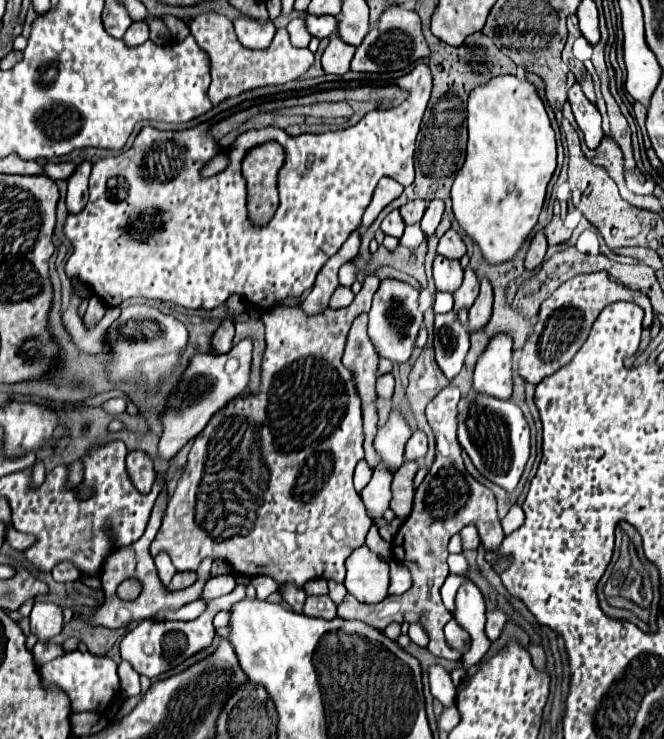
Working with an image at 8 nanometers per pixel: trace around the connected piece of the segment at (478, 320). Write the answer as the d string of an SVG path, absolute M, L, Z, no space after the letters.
M481 279L481 293L477 297L477 301L471 305L469 309L469 331L481 331L491 317L491 307L493 307L493 291L491 291L491 283L487 279Z

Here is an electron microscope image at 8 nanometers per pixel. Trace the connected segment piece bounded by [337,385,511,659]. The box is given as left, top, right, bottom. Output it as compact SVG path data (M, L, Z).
M449 385L427 405L427 421L437 437L437 457L435 457L435 463L431 465L429 473L425 475L423 483L415 491L411 515L399 527L397 535L393 537L393 543L391 543L393 557L397 561L401 561L411 571L413 587L409 591L405 591L403 595L387 595L381 603L375 603L375 605L359 603L351 595L347 595L343 599L343 603L337 607L339 617L359 619L375 629L381 629L381 631L393 621L397 621L397 623L403 623L403 621L417 623L419 621L429 635L427 649L433 655L445 657L445 659L461 659L461 653L453 651L445 643L445 637L443 637L443 625L453 617L447 611L447 607L443 605L441 593L439 593L445 577L449 575L449 567L445 561L449 537L459 533L461 527L465 527L465 525L475 525L487 553L495 553L493 569L499 573L503 567L511 565L509 555L497 553L501 547L501 541L503 541L503 529L501 529L501 521L497 517L495 495L491 489L487 489L485 485L475 481L463 465L461 445L457 441L457 403L460 398L459 389Z

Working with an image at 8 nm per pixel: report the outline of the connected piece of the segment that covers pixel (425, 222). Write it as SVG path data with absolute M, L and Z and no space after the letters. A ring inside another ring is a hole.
M433 199L429 205L427 205L427 211L421 219L421 229L425 235L433 235L439 221L441 221L441 215L443 215L443 201L441 199Z

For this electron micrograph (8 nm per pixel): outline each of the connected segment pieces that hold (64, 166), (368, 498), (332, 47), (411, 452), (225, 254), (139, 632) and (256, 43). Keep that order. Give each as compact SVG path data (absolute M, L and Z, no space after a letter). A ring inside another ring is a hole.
M63 161L63 163L45 163L43 165L43 171L45 175L49 175L51 179L67 179L71 177L71 173L75 171L75 163L71 161Z
M379 463L375 467L375 473L371 477L371 481L367 483L367 487L361 491L361 499L365 509L377 517L383 519L383 513L389 509L389 501L391 501L391 477L393 473L389 469L383 469L383 465Z
M333 37L333 41L329 41L329 47L321 57L325 73L337 73L337 75L347 73L355 49L357 49L355 45L341 41L341 37Z
M415 431L411 435L411 439L407 441L405 459L407 461L423 461L425 459L425 453L427 453L427 437L425 437L425 433Z
M419 61L411 73L399 79L415 79L415 91L409 93L401 105L369 111L357 125L321 135L301 133L291 137L285 129L269 125L243 131L229 149L221 149L221 145L207 135L207 123L183 131L143 127L129 151L99 159L93 165L89 203L81 213L67 215L63 233L73 243L73 255L65 265L67 275L79 275L107 307L115 307L129 297L147 297L173 301L187 309L215 309L223 305L231 293L237 293L245 297L247 303L259 305L259 311L269 311L287 297L299 297L305 289L311 289L323 263L335 255L349 233L361 225L361 215L371 201L377 181L387 175L407 187L415 179L415 139L429 103L433 75L429 65ZM267 139L279 141L285 149L285 163L278 176L279 209L267 227L255 227L247 219L241 159L245 151ZM217 153L231 157L229 169L213 177L201 177L201 169Z
M236 585L235 589L219 598L213 599L213 603L209 603L209 607L193 621L155 621L155 619L145 619L141 621L133 631L129 631L123 641L121 641L121 657L125 661L129 661L137 673L147 675L149 679L155 679L157 675L173 669L175 665L179 665L183 659L195 655L197 651L205 649L211 645L213 635L215 635L215 627L213 627L213 619L215 615L222 610L228 609L226 599L230 599L230 608L233 604L241 601L246 597L246 586Z
M241 15L239 19L233 21L233 25L235 25L237 39L251 49L265 49L275 35L275 25L271 19L261 21L261 19Z

